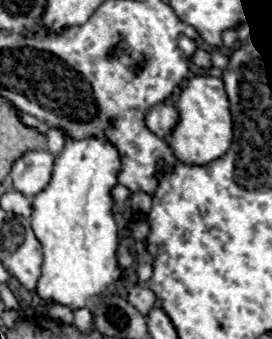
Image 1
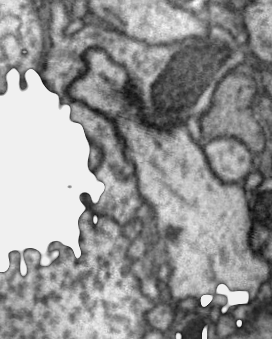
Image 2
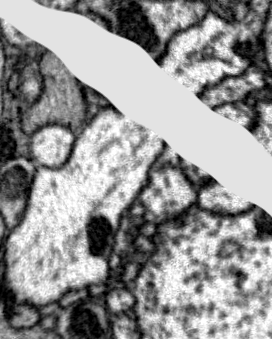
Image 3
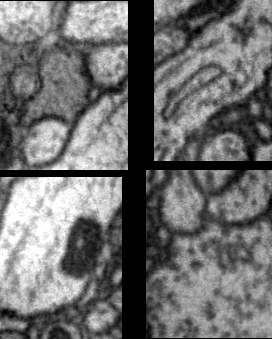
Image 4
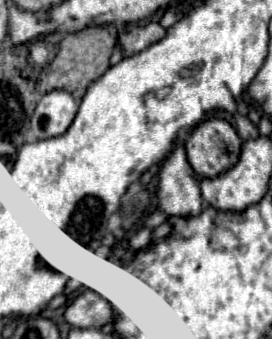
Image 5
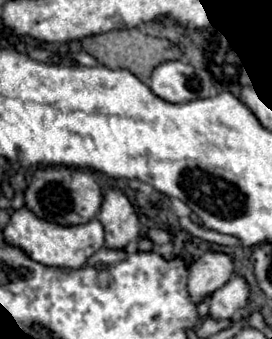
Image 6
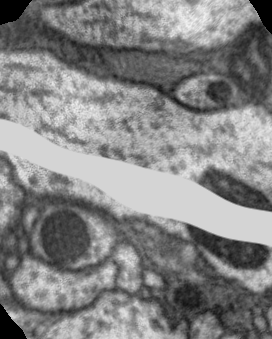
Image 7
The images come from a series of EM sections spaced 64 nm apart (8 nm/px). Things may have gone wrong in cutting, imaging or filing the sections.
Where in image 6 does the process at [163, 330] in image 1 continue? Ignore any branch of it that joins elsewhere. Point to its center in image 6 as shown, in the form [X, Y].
[231, 299]

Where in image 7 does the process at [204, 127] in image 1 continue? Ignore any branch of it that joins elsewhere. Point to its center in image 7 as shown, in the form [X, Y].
[36, 286]

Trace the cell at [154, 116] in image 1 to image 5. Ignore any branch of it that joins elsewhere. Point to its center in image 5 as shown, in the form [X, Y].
[215, 145]

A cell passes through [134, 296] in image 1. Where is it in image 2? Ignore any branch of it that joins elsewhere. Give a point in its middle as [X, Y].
[159, 318]

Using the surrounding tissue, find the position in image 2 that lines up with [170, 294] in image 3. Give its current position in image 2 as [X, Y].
[100, 301]

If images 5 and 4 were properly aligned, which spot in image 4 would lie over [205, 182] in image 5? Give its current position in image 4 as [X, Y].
[212, 204]

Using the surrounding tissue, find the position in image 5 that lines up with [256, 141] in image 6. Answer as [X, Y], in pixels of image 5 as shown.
[0, 222]

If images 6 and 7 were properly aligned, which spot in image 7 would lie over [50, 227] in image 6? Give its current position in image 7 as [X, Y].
[58, 265]

